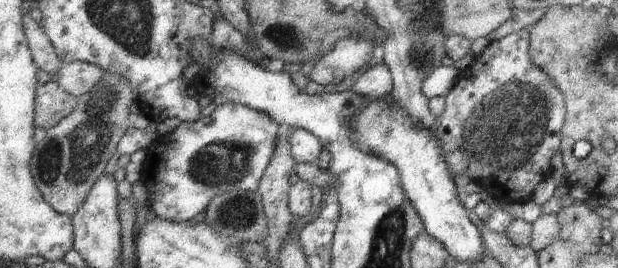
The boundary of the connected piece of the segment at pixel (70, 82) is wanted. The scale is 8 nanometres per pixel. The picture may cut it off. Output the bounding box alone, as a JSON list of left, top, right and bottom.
[56,62,104,97]

